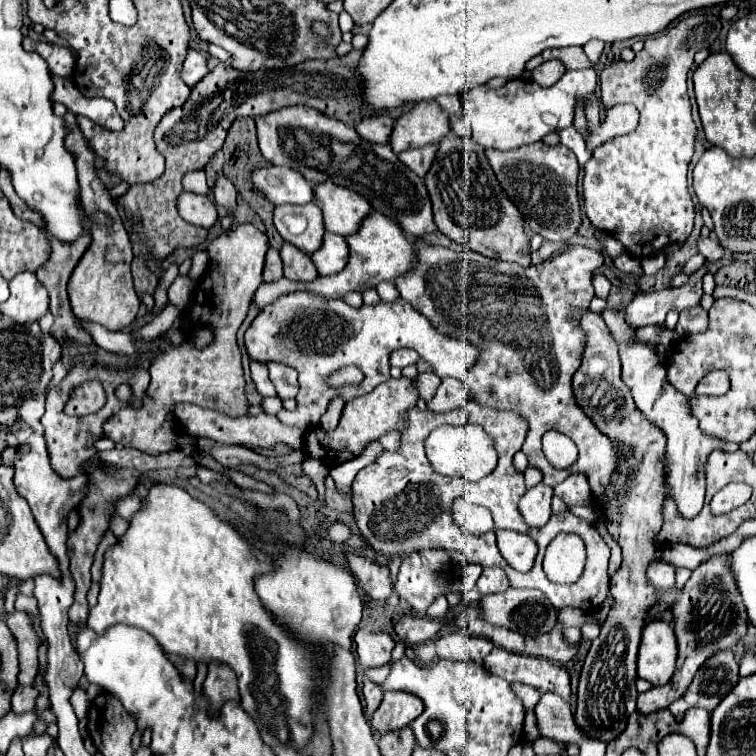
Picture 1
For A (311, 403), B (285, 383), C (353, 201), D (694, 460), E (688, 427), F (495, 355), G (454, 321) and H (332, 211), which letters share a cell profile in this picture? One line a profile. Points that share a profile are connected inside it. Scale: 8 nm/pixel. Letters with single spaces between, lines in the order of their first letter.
A
B
C H
D E
F G

